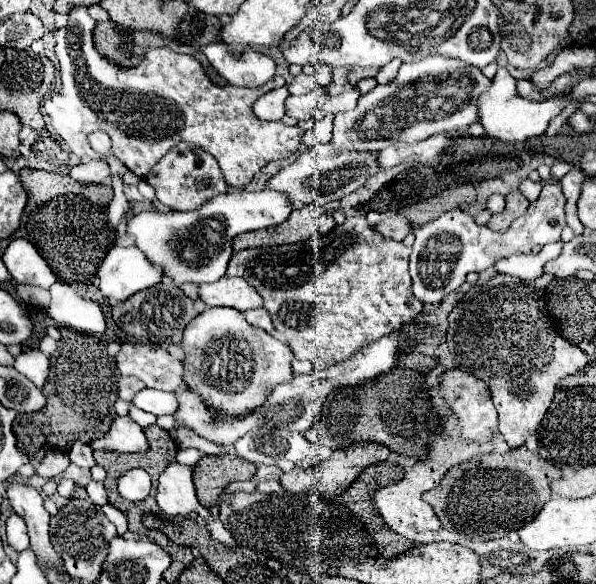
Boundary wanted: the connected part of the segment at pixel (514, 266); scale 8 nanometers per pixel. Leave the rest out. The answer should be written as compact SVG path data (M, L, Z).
M554 242L544 246L538 254L518 254L500 259L495 264L496 271L517 277L522 282L530 282L542 274L542 266L548 260L554 260L560 254L562 246L564 242Z

